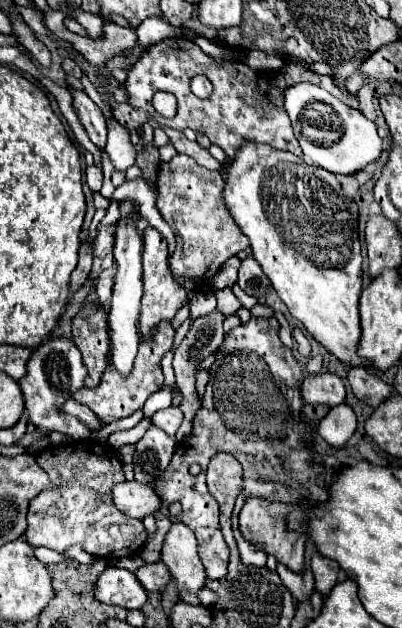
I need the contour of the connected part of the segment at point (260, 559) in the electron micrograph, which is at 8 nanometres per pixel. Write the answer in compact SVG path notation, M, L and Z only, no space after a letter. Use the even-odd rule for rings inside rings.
M235 508L233 512L233 536L237 540L237 546L239 546L239 554L241 554L241 562L245 566L265 566L267 562L267 554L263 554L261 550L257 550L255 546L251 546L249 542L243 540L243 536L239 534L239 528L237 528L237 516L239 516L239 510Z

